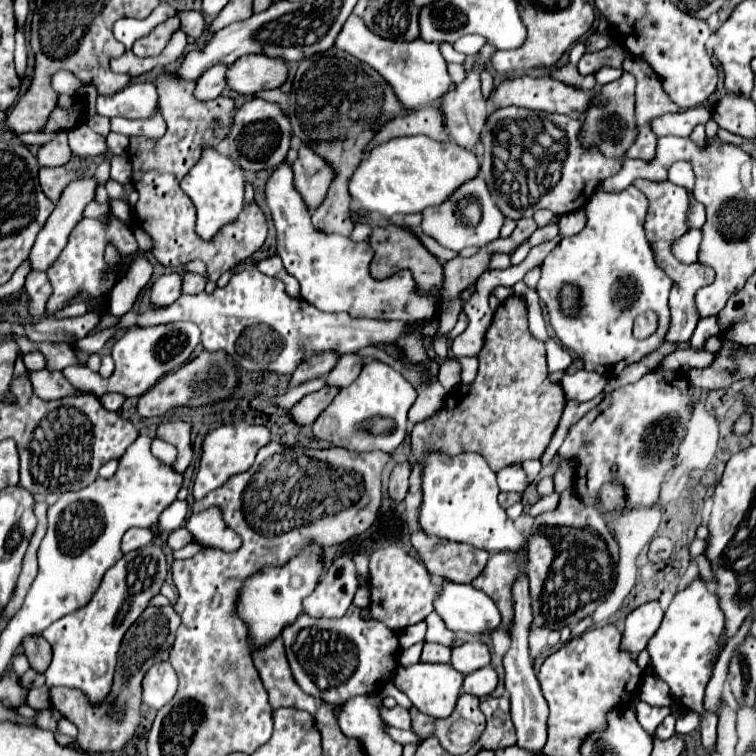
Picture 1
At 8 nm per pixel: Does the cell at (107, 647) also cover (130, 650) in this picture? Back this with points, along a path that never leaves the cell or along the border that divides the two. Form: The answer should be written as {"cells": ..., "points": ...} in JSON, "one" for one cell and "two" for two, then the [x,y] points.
{"cells":"two","points":[[102,702],[108,697],[113,686],[122,640],[130,626],[136,622],[140,614],[149,605]]}

